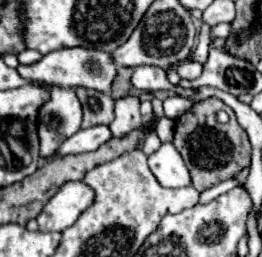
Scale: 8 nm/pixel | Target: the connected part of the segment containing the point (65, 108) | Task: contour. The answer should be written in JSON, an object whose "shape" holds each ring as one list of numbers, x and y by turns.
{"shape":[[40,84,42,88,48,88,50,98,40,106,38,112,38,138,40,138,40,160,50,162,56,156,56,148,60,144,76,134,82,124,82,106,76,98,72,88,62,86,48,86]]}

